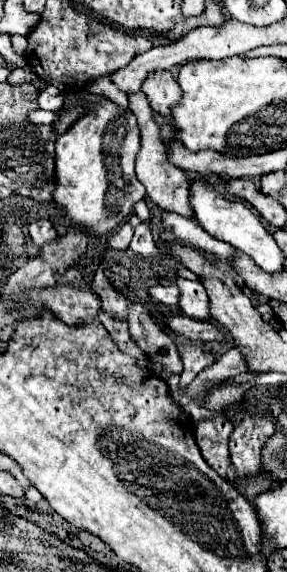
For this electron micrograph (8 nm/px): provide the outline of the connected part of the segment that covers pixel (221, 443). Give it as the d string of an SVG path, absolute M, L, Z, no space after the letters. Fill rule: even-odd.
M213 413L213 421L199 421L195 429L195 441L201 449L203 459L221 475L227 477L229 457L229 435L233 433L233 423L223 419L223 413Z

